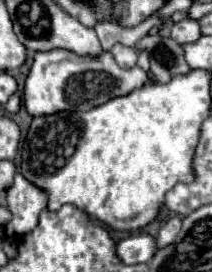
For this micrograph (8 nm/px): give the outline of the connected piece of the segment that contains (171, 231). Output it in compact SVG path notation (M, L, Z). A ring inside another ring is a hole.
M171 217L171 219L159 229L159 235L157 235L157 247L163 249L163 247L171 245L171 243L175 241L179 229L181 229L181 219L179 219L179 217Z

